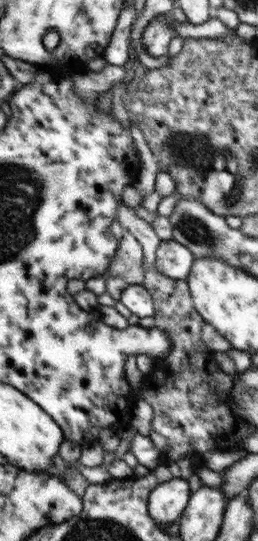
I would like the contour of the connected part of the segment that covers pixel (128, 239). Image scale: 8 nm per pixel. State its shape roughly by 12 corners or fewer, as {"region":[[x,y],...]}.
{"region":[[122,230],[121,245],[111,271],[129,285],[145,281],[139,241]]}

